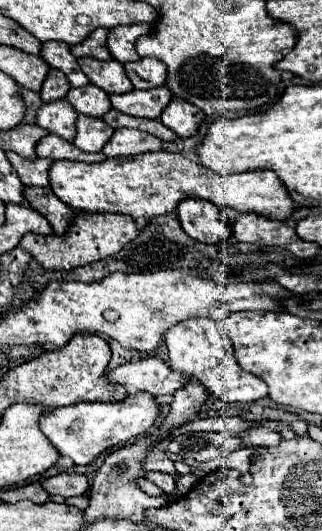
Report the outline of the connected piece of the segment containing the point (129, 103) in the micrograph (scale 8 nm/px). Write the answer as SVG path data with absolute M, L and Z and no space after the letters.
M155 87L147 91L129 91L123 95L111 95L113 109L127 113L131 117L147 117L147 119L159 119L167 103L171 101L171 91L167 87Z

